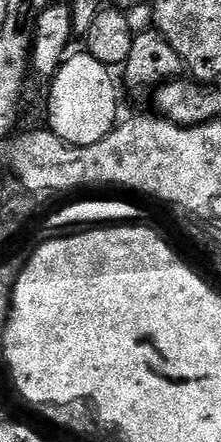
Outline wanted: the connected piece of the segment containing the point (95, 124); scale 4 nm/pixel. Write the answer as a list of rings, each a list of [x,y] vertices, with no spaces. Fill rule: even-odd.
[[[85,51],[71,52],[58,68],[58,74],[49,82],[50,102],[46,113],[50,116],[48,128],[70,145],[100,143],[104,135],[112,132],[118,117],[118,93],[114,90],[114,77],[104,63],[92,59]]]

